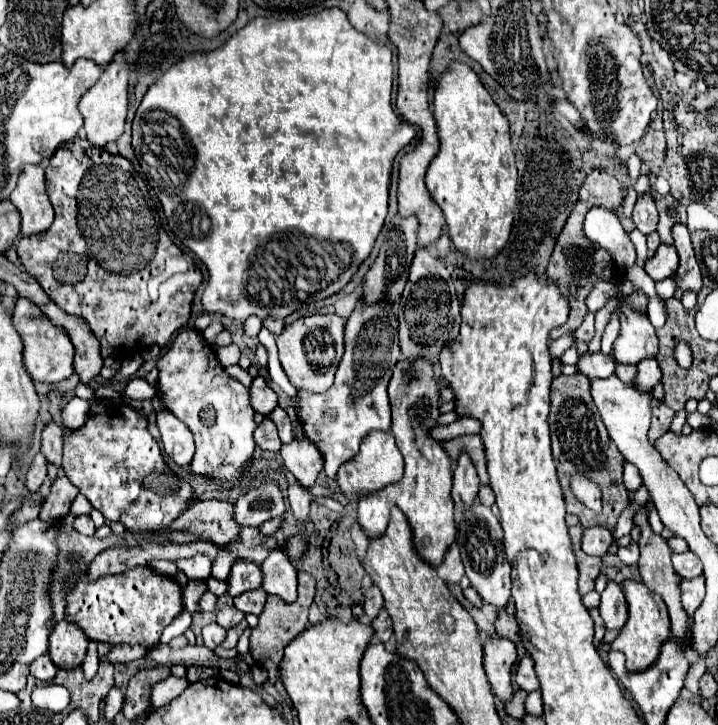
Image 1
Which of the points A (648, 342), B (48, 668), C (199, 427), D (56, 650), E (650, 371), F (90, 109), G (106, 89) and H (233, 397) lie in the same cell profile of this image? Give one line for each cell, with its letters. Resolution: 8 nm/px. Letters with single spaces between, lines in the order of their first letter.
A
B
C H
D
E
F G

